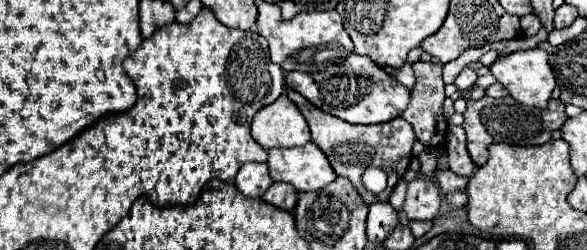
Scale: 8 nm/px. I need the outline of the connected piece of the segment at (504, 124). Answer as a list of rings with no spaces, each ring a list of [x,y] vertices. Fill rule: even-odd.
[[[485,96],[485,98],[477,100],[477,102],[467,102],[467,112],[465,112],[463,128],[467,132],[467,150],[471,154],[471,160],[477,166],[483,166],[487,162],[487,158],[489,158],[487,148],[491,144],[499,144],[499,142],[519,144],[519,146],[545,144],[545,142],[551,140],[553,132],[557,132],[563,126],[563,122],[567,120],[565,104],[561,100],[551,100],[547,110],[533,108],[531,112],[525,110],[523,114],[521,114],[521,108],[517,108],[517,106],[519,104],[511,96],[507,96],[507,98],[489,98],[489,96]],[[517,116],[519,116],[519,120],[515,122]]]

